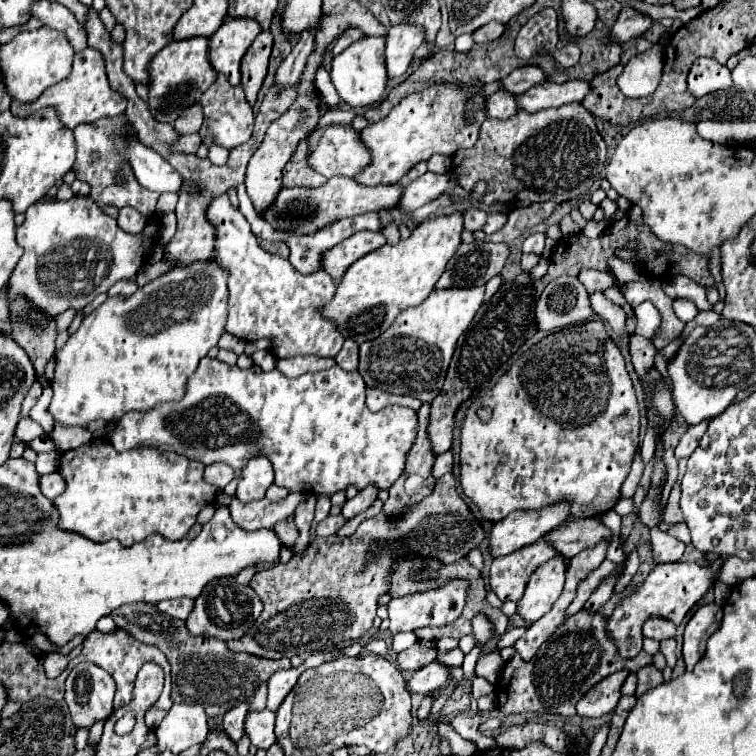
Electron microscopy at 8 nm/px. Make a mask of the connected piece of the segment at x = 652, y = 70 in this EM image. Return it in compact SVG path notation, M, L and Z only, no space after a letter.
M657 42L649 50L633 56L625 64L621 76L617 78L617 84L621 92L629 98L651 96L659 86L661 68L663 68L663 48Z

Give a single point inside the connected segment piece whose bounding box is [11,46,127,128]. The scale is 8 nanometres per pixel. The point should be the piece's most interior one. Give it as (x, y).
(85, 95)

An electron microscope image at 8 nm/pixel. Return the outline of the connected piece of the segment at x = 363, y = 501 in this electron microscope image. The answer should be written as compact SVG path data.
M365 486L365 490L359 490L355 498L347 500L347 504L343 506L343 512L341 514L345 518L353 518L353 516L365 512L377 500L377 492L379 492L377 486Z

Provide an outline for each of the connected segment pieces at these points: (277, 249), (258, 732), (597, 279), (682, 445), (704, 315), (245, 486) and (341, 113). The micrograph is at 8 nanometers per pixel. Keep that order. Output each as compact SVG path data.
M261 240L260 246L267 252L279 254L283 257L289 257L289 248L284 242L271 242L270 240Z
M263 710L263 712L249 712L245 720L245 730L251 738L251 744L255 748L267 750L269 746L275 744L275 712Z
M581 270L579 280L583 282L583 286L587 288L589 294L591 294L593 290L605 292L605 290L611 288L611 286L615 286L615 288L621 288L621 286L623 286L623 284L615 278L613 272L599 272L599 270Z
M707 422L689 426L689 430L683 434L681 442L679 442L677 448L675 448L675 456L677 456L677 458L689 458L689 456L695 452L695 448L699 446L699 440L701 440L701 436L705 434L705 430L707 430Z
M709 310L709 312L699 312L697 314L697 318L693 318L699 326L713 326L717 320L721 318L721 314L717 314L717 312L713 312L713 310Z
M253 458L241 472L241 480L237 484L237 500L253 502L265 498L267 488L273 484L273 466L267 458Z
M327 110L327 112L319 118L317 130L319 130L319 128L325 128L325 126L333 126L333 124L351 124L351 120L353 120L355 114L357 114L355 110Z

